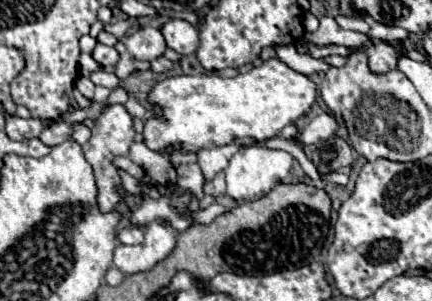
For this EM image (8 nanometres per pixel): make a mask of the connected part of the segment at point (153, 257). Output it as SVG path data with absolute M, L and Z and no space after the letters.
M161 220L151 222L143 232L145 232L145 242L143 244L139 244L139 246L119 244L115 248L113 264L123 274L135 274L135 272L151 270L177 244L177 230L173 226L163 224Z

